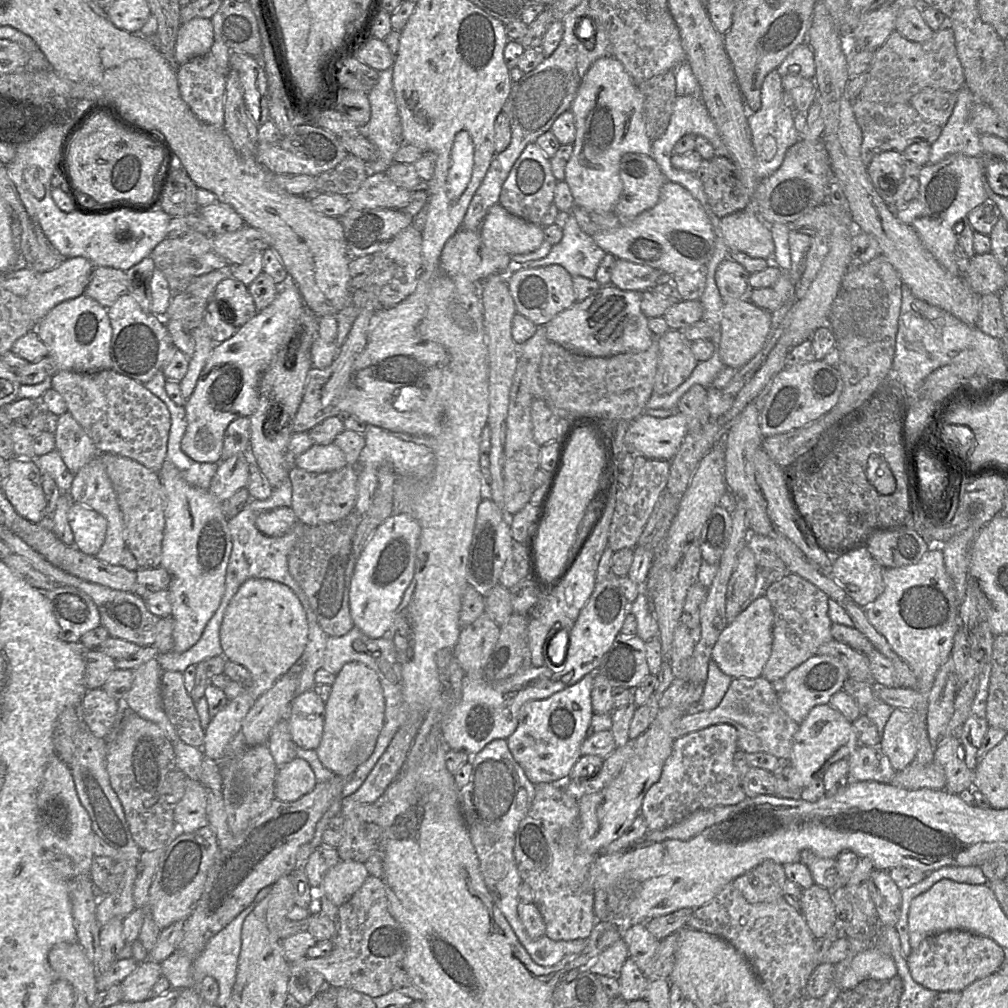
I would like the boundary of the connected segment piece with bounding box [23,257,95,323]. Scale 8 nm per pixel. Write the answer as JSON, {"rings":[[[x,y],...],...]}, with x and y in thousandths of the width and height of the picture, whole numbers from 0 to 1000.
{"rings":[[[72,255],[64,257],[52,268],[38,272],[35,282],[23,295],[26,311],[39,320],[59,301],[81,293],[93,266],[87,257]]]}

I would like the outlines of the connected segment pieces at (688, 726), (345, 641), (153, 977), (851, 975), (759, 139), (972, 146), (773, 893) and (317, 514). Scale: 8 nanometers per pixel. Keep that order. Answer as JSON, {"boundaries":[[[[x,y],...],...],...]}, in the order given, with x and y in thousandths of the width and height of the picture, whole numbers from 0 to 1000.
{"boundaries":[[[[756,671],[747,674],[727,674],[712,701],[704,705],[694,705],[691,702],[683,705],[668,716],[666,729],[671,734],[710,718],[723,718],[731,724],[732,744],[739,747],[763,747],[774,753],[777,758],[782,758],[793,718],[776,704],[772,688],[772,680]]],[[[350,622],[344,629],[337,632],[327,632],[323,637],[319,663],[334,670],[343,658],[357,657],[369,664],[375,671],[382,693],[381,717],[377,724],[371,744],[366,752],[358,758],[344,774],[339,788],[342,791],[350,788],[360,778],[365,768],[378,752],[383,742],[388,737],[396,722],[406,713],[406,704],[402,700],[399,688],[399,674],[397,658],[389,635],[380,631],[375,634],[364,632],[354,622]]],[[[144,952],[120,975],[123,994],[139,994],[148,990],[156,972],[161,968],[160,955]]],[[[866,938],[848,946],[844,952],[828,957],[829,977],[835,982],[842,982],[859,971],[882,972],[890,968],[887,953]]],[[[771,69],[765,70],[756,83],[755,107],[750,111],[743,111],[742,114],[746,144],[750,153],[750,171],[754,178],[767,173],[775,165],[781,149],[793,138],[793,132],[788,124],[790,110],[778,104],[778,93],[775,75]]],[[[958,84],[949,90],[949,99],[930,139],[923,144],[921,162],[928,163],[944,153],[975,154],[971,133],[962,122],[962,108],[966,100]]],[[[758,854],[726,876],[743,896],[765,896],[776,890],[780,874],[775,857]]],[[[342,462],[335,466],[313,469],[289,463],[287,475],[290,480],[290,500],[296,517],[307,521],[317,521],[335,517],[351,506],[354,493],[354,466],[349,462]]]]}

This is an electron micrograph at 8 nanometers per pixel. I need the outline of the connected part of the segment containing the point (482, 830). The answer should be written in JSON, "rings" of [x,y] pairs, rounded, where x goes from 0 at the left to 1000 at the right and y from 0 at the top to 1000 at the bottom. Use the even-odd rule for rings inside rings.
{"rings":[[[501,733],[487,735],[469,749],[466,755],[468,766],[464,777],[456,784],[456,805],[475,852],[482,880],[528,953],[538,959],[551,958],[563,947],[573,946],[579,942],[583,931],[549,934],[539,928],[534,932],[527,932],[515,911],[514,883],[518,872],[510,851],[511,827],[528,799],[531,779],[524,774],[519,763],[510,754]],[[536,943],[541,943],[543,948],[537,950],[534,947]]]}

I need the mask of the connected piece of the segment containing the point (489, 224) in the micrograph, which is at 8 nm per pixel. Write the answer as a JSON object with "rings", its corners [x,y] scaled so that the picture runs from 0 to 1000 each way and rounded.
{"rings":[[[495,201],[484,208],[476,233],[483,246],[505,254],[528,250],[540,240],[540,226],[507,212]]]}

